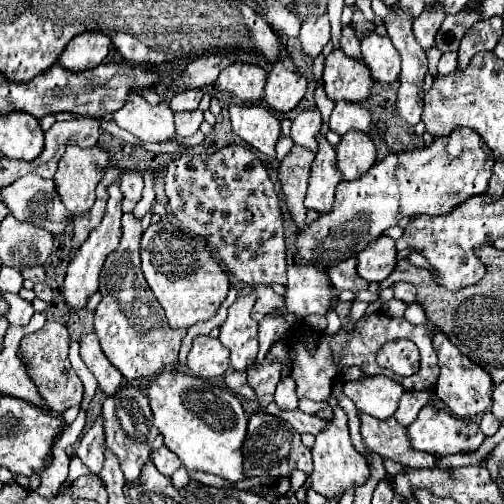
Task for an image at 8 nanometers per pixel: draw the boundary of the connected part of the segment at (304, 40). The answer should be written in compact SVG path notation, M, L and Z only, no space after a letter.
M316 16L316 18L308 18L302 28L300 28L300 44L302 50L306 54L310 54L312 58L316 58L322 48L328 44L330 40L330 22L328 16Z

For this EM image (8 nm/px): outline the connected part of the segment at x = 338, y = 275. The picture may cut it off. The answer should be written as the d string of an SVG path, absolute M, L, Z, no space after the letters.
M348 258L344 262L340 262L338 266L330 268L326 272L330 284L336 290L362 290L368 288L368 282L364 282L358 274L356 274L356 258Z

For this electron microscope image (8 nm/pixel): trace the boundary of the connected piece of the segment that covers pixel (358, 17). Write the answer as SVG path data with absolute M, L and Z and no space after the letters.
M360 10L354 12L354 16L352 16L352 26L354 26L358 38L360 38L360 34L364 34L364 30L374 30L374 24L372 24L372 22L366 22Z

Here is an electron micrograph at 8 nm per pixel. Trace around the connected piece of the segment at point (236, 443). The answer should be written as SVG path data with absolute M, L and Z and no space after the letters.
M174 370L162 372L150 382L148 396L154 424L164 436L164 446L176 452L182 466L236 484L246 478L242 466L242 444L246 438L248 416L240 400L226 386L216 382L222 380L200 380Z

